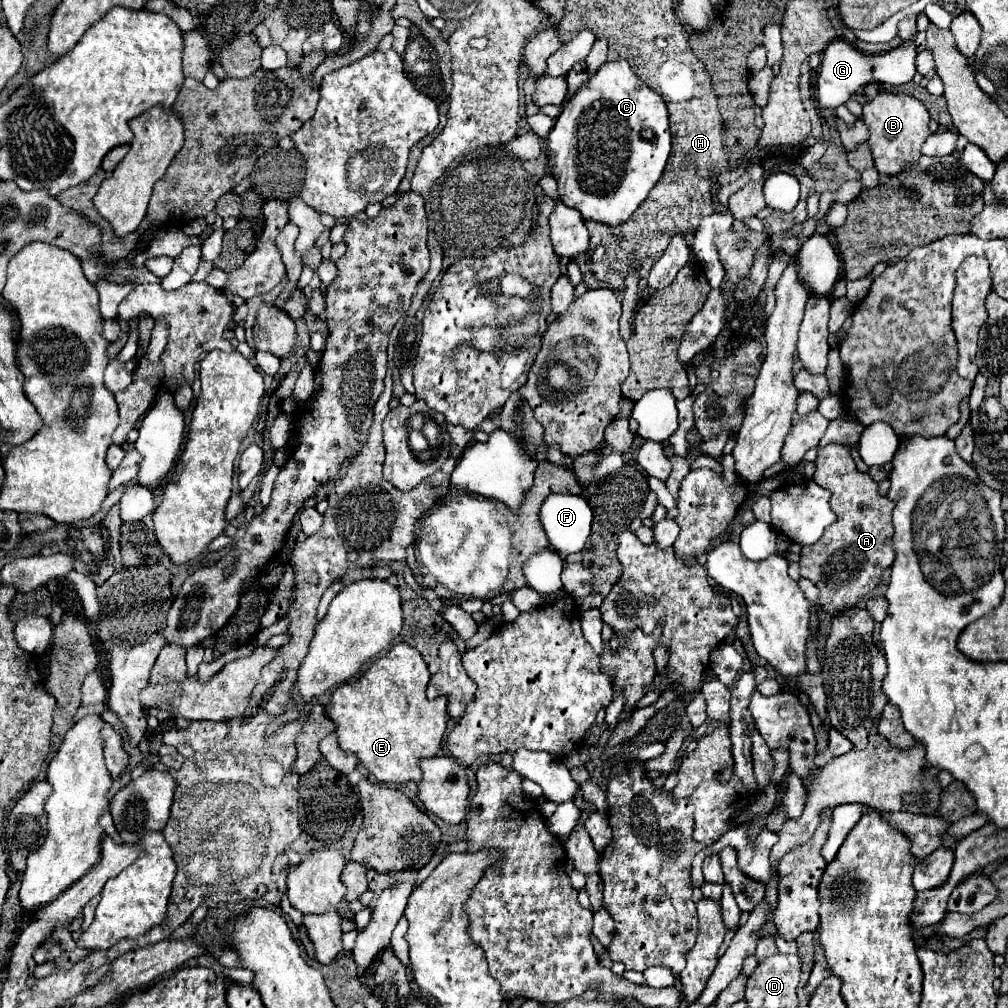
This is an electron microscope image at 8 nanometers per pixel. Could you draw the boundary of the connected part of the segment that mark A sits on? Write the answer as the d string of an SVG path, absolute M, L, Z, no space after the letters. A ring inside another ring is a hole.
M830 443L820 447L814 463L814 481L832 491L830 507L838 519L824 531L818 543L802 547L800 573L820 589L820 609L836 617L836 613L854 607L864 595L868 595L878 585L882 571L892 565L894 529L890 517L894 501L878 493L878 483L868 473L856 471L854 459L846 445Z

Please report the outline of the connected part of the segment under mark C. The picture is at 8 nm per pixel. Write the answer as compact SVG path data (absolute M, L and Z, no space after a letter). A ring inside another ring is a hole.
M608 61L588 79L586 85L578 89L574 97L564 103L562 113L556 119L552 133L548 135L548 147L548 165L550 173L558 181L560 201L572 209L578 209L586 221L592 219L616 227L630 219L630 215L662 177L670 155L666 103L634 75L628 61Z

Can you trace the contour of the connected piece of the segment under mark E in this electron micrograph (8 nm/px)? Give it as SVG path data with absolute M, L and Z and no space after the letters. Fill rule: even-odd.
M398 643L384 657L376 659L364 671L364 675L354 681L354 685L340 685L326 707L328 717L338 727L336 733L340 747L344 751L354 753L358 761L382 783L398 783L398 785L410 781L418 783L422 779L420 759L436 757L442 745L442 737L446 733L446 723L448 723L448 711L446 711L448 701L444 697L428 699L426 697L428 681L430 681L430 671L422 655L406 643Z

